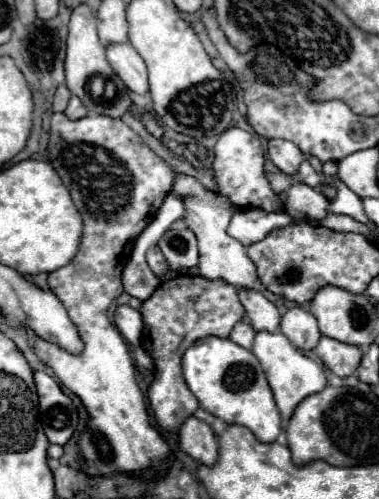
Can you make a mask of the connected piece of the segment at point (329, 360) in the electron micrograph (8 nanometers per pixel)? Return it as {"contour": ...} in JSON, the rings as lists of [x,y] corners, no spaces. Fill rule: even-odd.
{"contour":[[[321,337],[321,341],[313,351],[341,379],[353,375],[363,357],[363,351],[359,347],[335,341],[331,337]]]}

